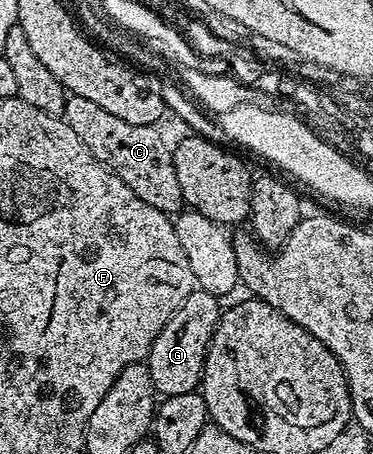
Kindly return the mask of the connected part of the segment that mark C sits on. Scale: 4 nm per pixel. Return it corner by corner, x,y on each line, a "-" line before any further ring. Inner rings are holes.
69,94
62,116
65,123
82,137
86,149
90,149
92,156
102,161
146,205
154,205
162,214
175,217
185,210
184,194
178,186
178,173
174,173
172,147
156,132
155,126
130,125
130,121
122,121
122,117
114,117
114,113
106,113
102,105
88,100
87,97
78,97

